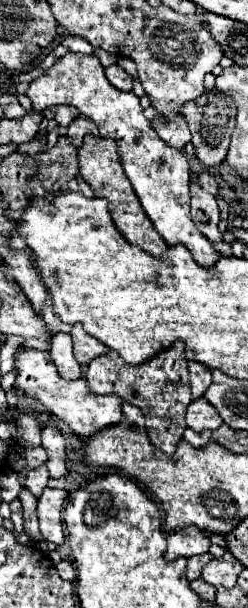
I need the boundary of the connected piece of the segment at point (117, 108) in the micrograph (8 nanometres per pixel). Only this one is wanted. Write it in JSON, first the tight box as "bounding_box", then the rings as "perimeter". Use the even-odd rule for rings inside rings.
{"bounding_box":[27,53,221,267],"perimeter":[[[67,53],[61,57],[47,73],[35,81],[31,81],[27,97],[33,103],[35,111],[43,111],[53,105],[73,105],[79,109],[81,115],[91,117],[99,127],[101,135],[111,135],[117,143],[119,159],[123,161],[123,169],[127,179],[131,181],[141,207],[145,209],[147,217],[163,237],[167,245],[185,243],[191,251],[193,259],[207,267],[215,263],[221,255],[213,249],[211,241],[207,241],[195,227],[189,217],[189,163],[183,151],[171,149],[159,141],[151,121],[145,119],[143,109],[139,105],[139,97],[135,93],[115,89],[105,73],[103,65],[95,55],[81,55],[81,53]]]}

